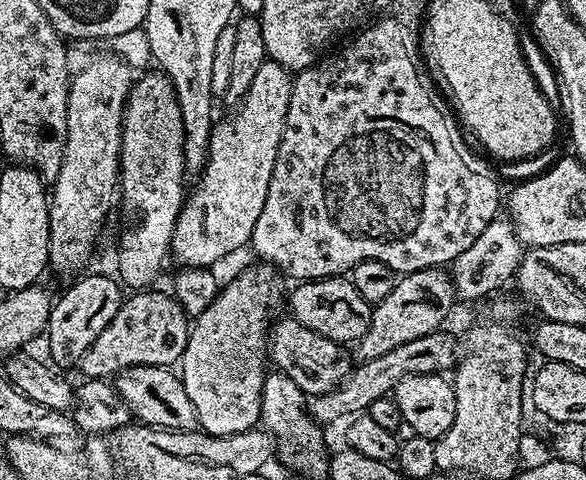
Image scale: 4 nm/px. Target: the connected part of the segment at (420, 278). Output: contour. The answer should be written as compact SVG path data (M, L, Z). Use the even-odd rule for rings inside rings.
M444 267L404 273L395 290L374 307L371 326L367 326L367 334L363 334L359 342L362 357L365 360L379 358L379 354L388 354L395 346L403 346L403 342L415 342L415 338L438 331L453 308L453 300L453 277Z

